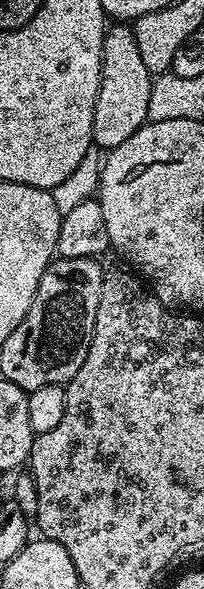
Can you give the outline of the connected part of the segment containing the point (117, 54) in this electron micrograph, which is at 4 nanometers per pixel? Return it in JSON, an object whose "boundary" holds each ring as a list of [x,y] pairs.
{"boundary":[[[114,22],[105,29],[102,37],[102,81],[94,107],[94,144],[109,150],[128,142],[136,130],[147,123],[148,94],[152,83],[152,73],[140,58],[136,50],[136,38],[133,27],[122,22]]]}

